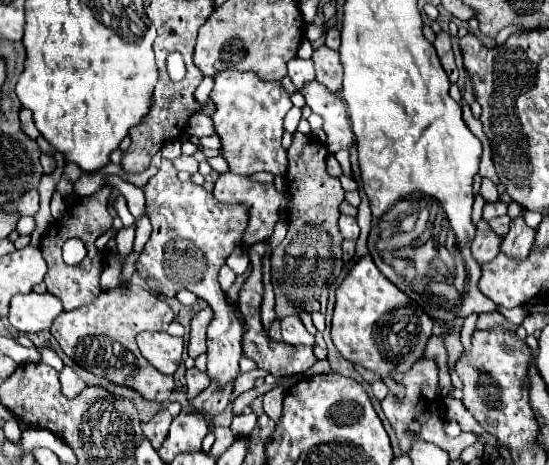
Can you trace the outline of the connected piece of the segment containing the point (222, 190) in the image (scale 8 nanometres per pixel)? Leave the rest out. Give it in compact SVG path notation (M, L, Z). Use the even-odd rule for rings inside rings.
M220 174L214 186L214 196L222 202L246 202L250 212L248 230L242 238L242 246L250 246L266 240L274 224L278 222L278 210L282 202L282 192L274 184L260 184L238 174Z

